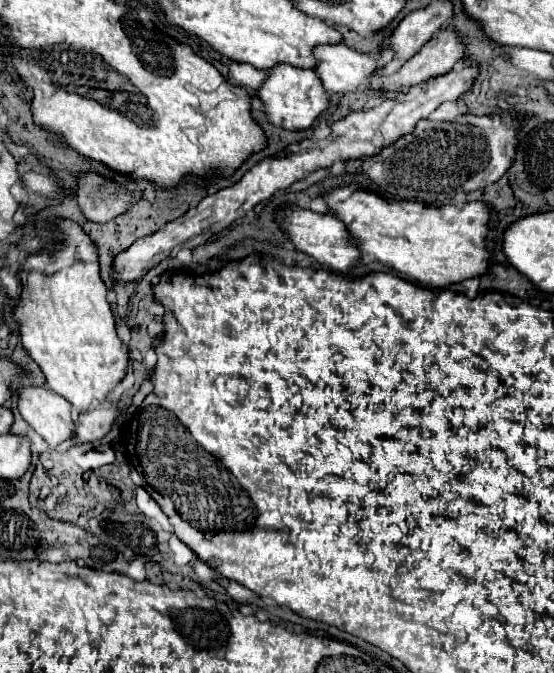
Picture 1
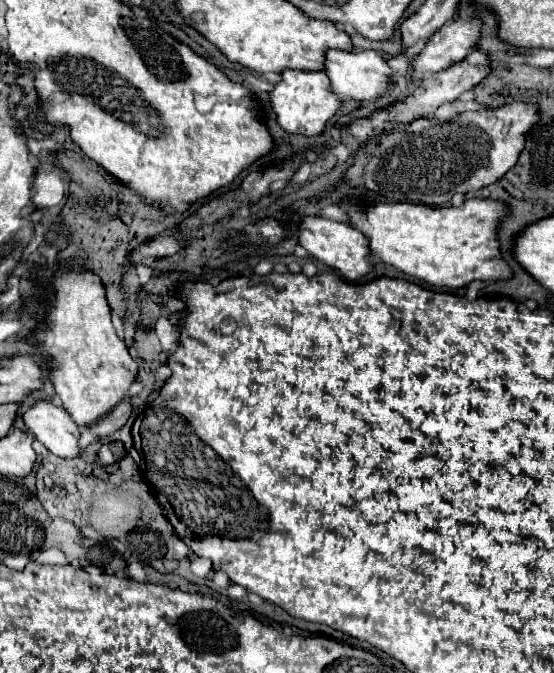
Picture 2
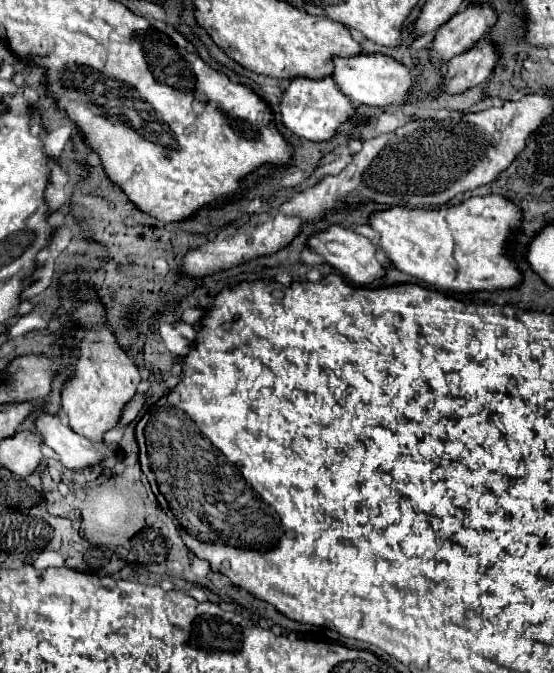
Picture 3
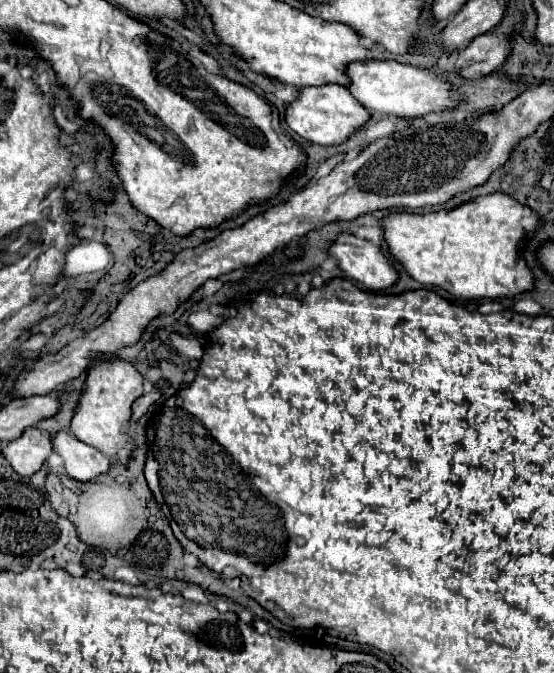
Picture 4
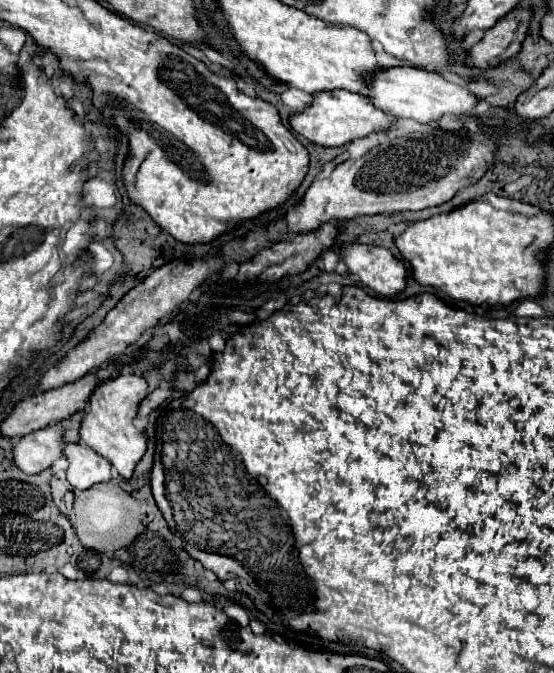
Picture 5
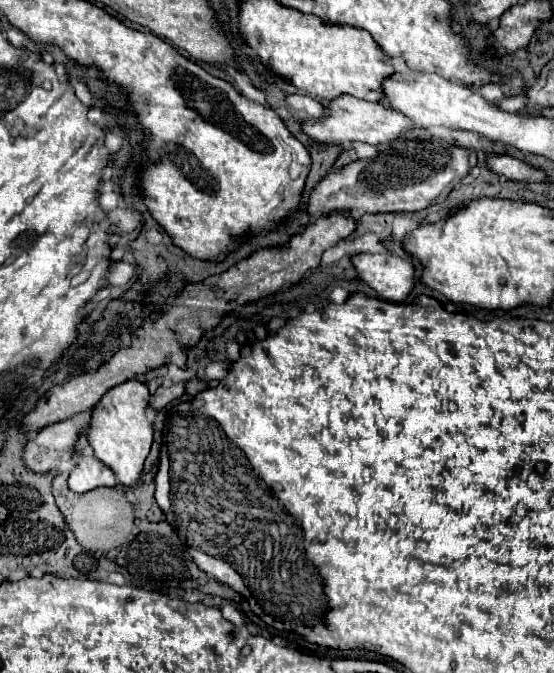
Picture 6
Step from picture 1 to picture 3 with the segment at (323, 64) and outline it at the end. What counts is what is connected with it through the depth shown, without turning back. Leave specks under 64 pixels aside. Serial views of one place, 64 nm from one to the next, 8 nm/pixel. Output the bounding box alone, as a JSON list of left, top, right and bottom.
[332,54,414,106]

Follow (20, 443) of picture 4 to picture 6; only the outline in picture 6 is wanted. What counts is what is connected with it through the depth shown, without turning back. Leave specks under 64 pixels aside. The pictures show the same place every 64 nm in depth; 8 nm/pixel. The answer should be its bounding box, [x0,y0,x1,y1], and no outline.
[22,412,90,474]

